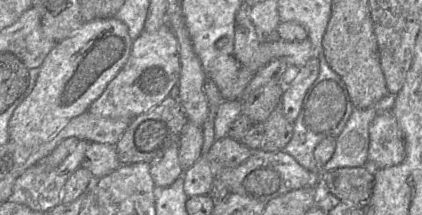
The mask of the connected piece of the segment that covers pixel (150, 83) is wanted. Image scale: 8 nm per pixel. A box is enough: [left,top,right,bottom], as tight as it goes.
[87,22,179,120]

